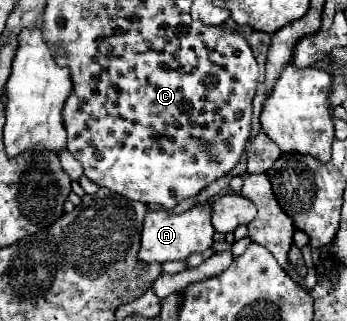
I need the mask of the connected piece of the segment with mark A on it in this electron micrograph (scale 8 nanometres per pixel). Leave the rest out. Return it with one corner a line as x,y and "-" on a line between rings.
198,204
182,214
170,214
168,210
150,210
144,218
142,230
142,246
138,258
144,262
170,262
170,260
186,260
194,252
204,252
212,246
214,228
210,224
208,204

